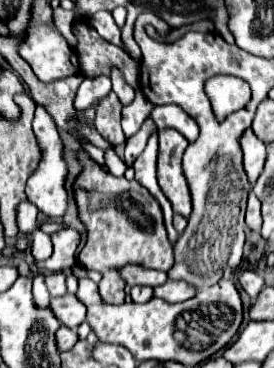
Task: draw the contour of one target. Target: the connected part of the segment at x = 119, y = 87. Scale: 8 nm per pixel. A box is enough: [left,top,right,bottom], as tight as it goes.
[112,71,136,105]

